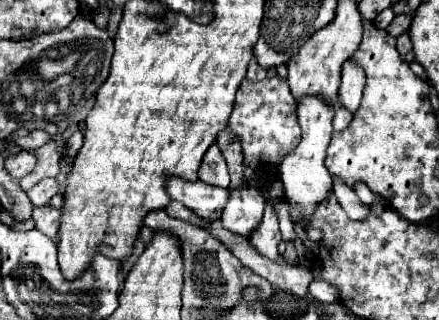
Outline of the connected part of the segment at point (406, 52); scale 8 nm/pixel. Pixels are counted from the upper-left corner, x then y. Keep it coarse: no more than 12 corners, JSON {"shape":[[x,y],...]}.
{"shape":[[407,33],[397,37],[397,51],[407,63],[415,61]]}

